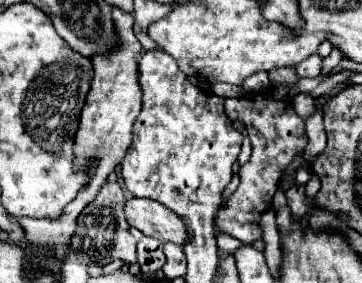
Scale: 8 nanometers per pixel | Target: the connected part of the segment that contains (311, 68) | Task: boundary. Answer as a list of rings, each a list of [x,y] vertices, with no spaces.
[[[318,53],[310,55],[306,61],[298,63],[296,65],[296,71],[298,71],[298,77],[318,77],[322,73],[322,57]]]

